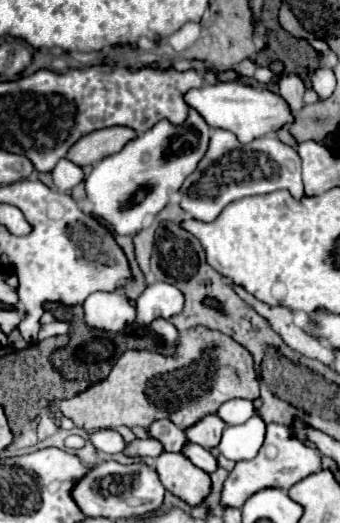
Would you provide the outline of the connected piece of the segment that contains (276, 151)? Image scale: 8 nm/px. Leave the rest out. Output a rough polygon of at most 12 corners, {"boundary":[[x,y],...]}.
{"boundary":[[214,129],[180,205],[214,221],[232,201],[304,197],[300,155],[278,137]]}

